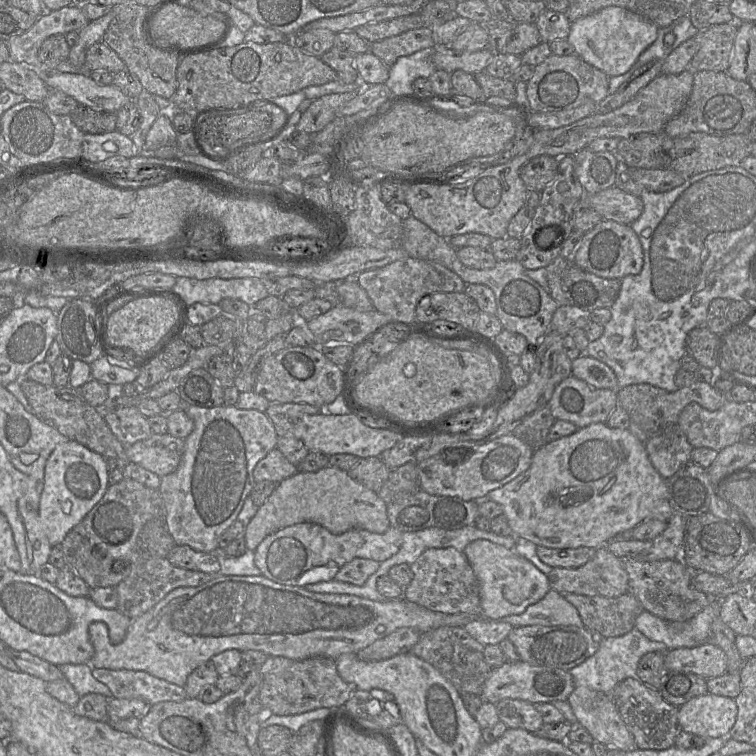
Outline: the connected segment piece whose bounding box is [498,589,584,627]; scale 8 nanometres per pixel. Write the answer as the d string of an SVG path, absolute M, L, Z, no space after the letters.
M550 589L542 599L529 605L521 614L505 616L498 621L507 622L513 627L528 625L584 626L578 610L553 589Z

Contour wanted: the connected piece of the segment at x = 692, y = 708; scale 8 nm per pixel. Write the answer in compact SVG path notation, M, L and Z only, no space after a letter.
M707 693L678 708L681 730L706 738L727 738L737 719L735 699Z

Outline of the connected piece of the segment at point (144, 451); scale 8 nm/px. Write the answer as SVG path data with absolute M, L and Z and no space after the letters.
M168 433L152 434L147 439L125 445L125 454L130 462L163 477L177 469L184 441Z

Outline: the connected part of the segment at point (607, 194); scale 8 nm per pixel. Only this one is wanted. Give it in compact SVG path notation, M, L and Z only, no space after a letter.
M616 186L586 195L589 204L603 218L620 224L631 225L642 214L644 205L638 196L629 194Z

